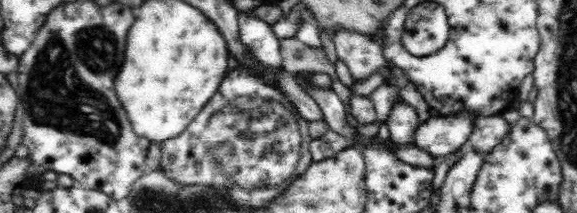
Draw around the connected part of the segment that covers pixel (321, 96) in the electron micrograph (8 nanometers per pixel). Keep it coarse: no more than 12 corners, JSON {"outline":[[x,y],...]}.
{"outline":[[332,89],[309,90],[331,131],[353,136]]}

